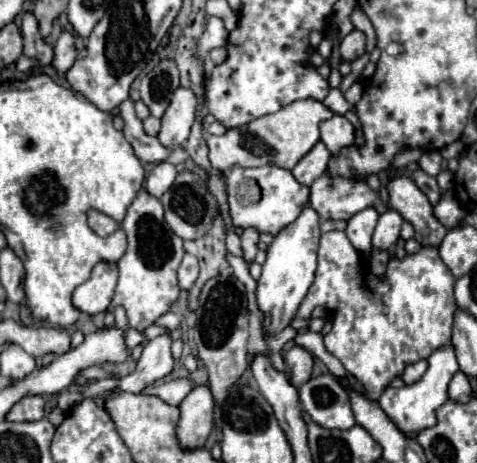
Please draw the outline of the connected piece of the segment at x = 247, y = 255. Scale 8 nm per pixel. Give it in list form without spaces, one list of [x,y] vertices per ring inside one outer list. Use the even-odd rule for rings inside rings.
[[[244,230],[240,240],[242,240],[242,252],[244,252],[242,258],[250,264],[258,252],[258,230]]]

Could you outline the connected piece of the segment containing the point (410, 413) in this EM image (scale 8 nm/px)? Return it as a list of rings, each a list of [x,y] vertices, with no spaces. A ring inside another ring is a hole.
[[[446,346],[442,350],[436,350],[436,354],[428,358],[428,370],[418,382],[402,388],[388,386],[380,396],[378,404],[388,414],[388,418],[398,426],[398,430],[402,430],[410,438],[416,438],[418,432],[432,428],[436,424],[436,410],[448,400],[448,382],[456,372],[458,372],[458,362],[456,362],[454,348]]]

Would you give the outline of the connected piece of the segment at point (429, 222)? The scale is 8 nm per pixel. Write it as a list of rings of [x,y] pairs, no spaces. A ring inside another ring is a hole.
[[[392,176],[388,180],[388,194],[390,194],[390,204],[392,208],[414,226],[414,238],[422,244],[422,246],[434,246],[438,248],[440,242],[444,240],[444,234],[448,232],[438,218],[434,216],[432,204],[428,202],[428,198],[424,198],[424,194],[420,192],[420,188],[404,178],[404,176]],[[422,228],[428,228],[430,234],[426,238],[422,238]]]

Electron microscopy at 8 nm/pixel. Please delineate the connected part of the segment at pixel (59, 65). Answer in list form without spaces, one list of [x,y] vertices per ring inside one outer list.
[[[62,32],[56,46],[54,46],[54,60],[52,60],[52,68],[54,68],[56,76],[62,78],[76,58],[78,58],[78,52],[74,46],[74,34]]]

